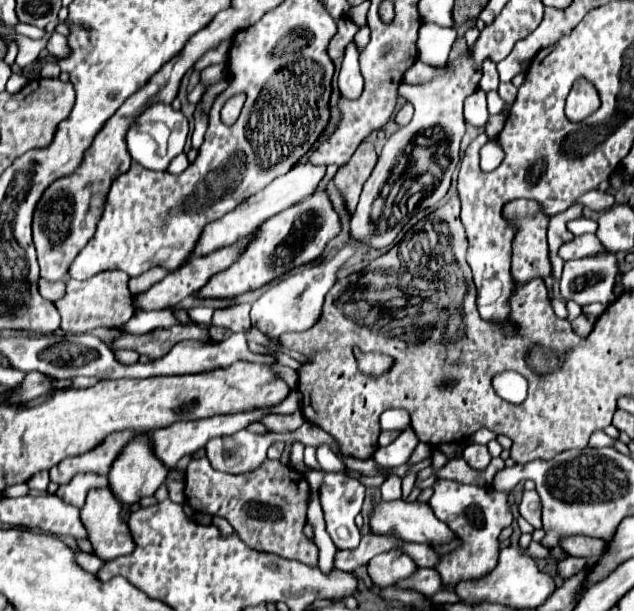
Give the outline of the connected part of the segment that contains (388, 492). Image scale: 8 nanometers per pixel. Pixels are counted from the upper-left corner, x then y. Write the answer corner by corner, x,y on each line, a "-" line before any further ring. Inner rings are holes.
387,477
380,487
381,499
392,501
402,496
402,479
400,477

